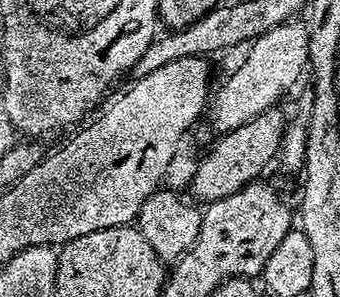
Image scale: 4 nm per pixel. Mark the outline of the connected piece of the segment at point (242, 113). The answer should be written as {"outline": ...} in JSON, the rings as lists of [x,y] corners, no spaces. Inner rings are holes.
{"outline":[[[300,20],[284,22],[278,28],[272,28],[261,38],[255,39],[247,47],[248,55],[240,62],[240,67],[224,82],[224,87],[211,99],[210,114],[216,125],[217,135],[228,134],[242,124],[253,122],[258,115],[273,109],[276,102],[296,81],[300,73],[309,69],[308,45],[310,44],[309,27]]]}

